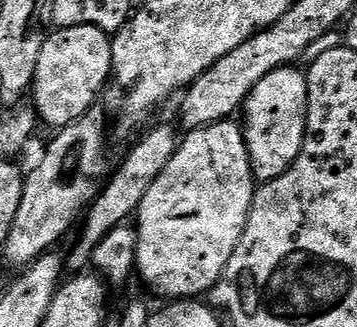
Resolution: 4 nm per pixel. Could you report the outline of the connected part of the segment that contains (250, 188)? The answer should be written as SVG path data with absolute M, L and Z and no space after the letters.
M234 119L187 132L139 207L138 278L172 301L206 297L224 279L256 187L243 129Z

